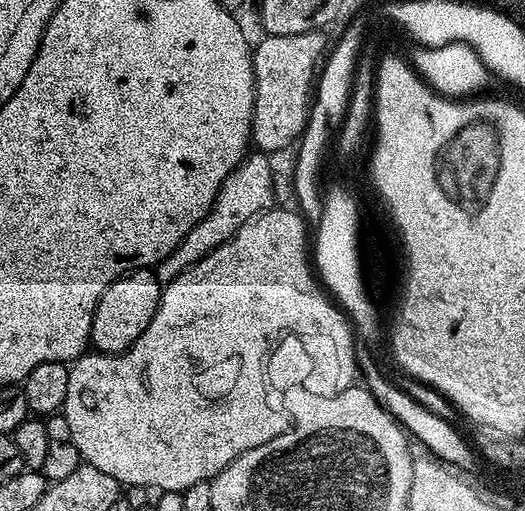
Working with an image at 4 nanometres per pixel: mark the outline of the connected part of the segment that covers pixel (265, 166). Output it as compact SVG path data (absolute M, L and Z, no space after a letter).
M259 150L249 151L240 161L240 165L222 182L216 201L208 213L196 223L190 234L186 234L186 238L182 238L182 242L178 242L178 246L174 246L170 255L162 258L162 262L156 265L154 271L161 285L170 283L174 278L178 278L178 274L206 258L206 254L218 250L218 246L234 238L234 234L238 234L238 230L242 230L246 222L250 222L258 214L267 212L275 204L274 178L268 157Z

